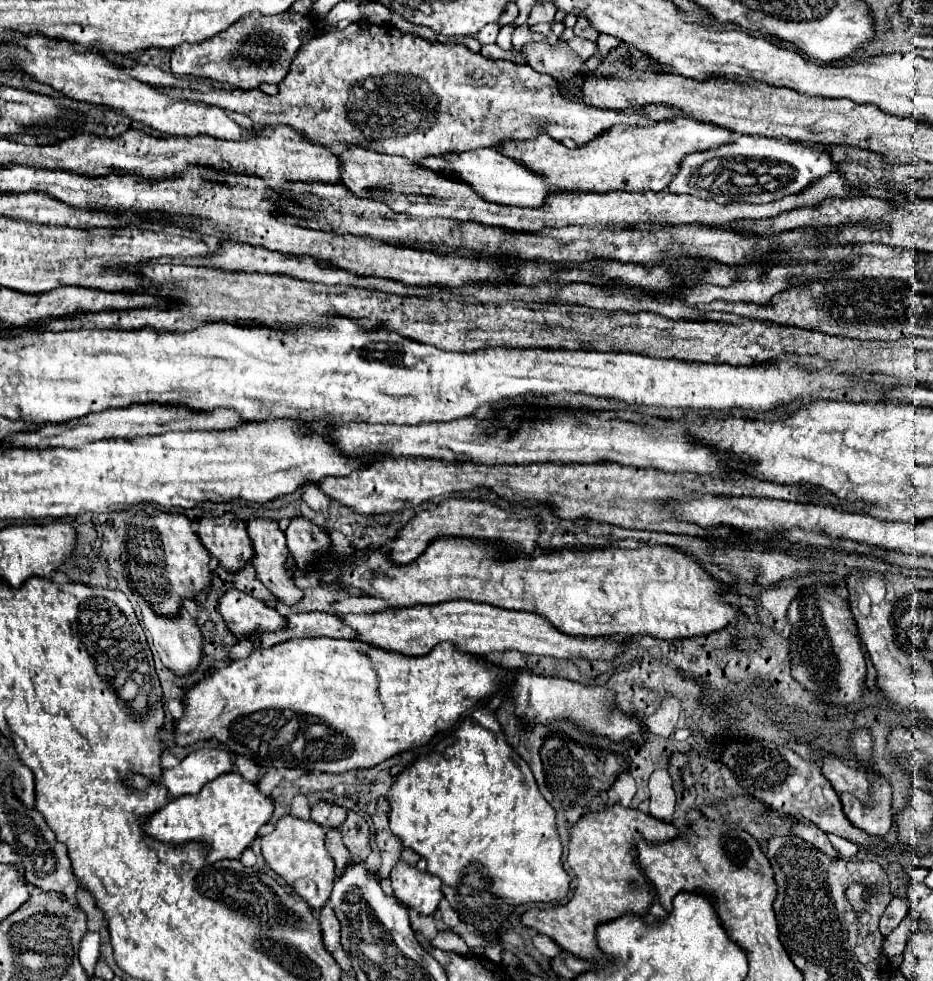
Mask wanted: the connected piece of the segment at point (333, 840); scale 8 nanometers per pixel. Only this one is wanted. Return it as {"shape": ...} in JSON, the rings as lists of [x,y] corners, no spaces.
{"shape":[[[333,828],[327,830],[327,850],[329,850],[331,858],[335,860],[335,866],[337,866],[337,878],[343,876],[345,868],[353,862],[353,856],[351,856],[351,852],[345,848],[339,830],[333,830]]]}

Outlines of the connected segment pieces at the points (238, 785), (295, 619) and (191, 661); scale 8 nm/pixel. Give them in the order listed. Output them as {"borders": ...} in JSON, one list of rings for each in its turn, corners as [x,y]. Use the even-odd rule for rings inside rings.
{"borders":[[[[229,772],[211,780],[199,794],[187,794],[171,800],[165,808],[155,812],[145,824],[145,832],[161,842],[201,842],[209,848],[211,862],[225,858],[239,858],[245,848],[251,846],[259,828],[269,822],[273,814],[273,802],[257,788],[255,782],[247,782],[241,774]]],[[[309,612],[309,614],[291,614],[287,620],[287,628],[253,636],[251,642],[255,646],[273,646],[293,638],[349,638],[355,640],[359,634],[351,630],[339,616],[327,612]],[[261,638],[261,642],[259,642]]],[[[139,596],[139,606],[141,606],[141,614],[143,614],[143,624],[151,632],[151,638],[159,652],[161,662],[177,676],[193,674],[201,662],[201,652],[203,652],[203,634],[197,626],[197,622],[187,614],[185,608],[183,608],[183,612],[179,612],[179,618],[165,620],[165,616],[155,616],[151,606],[147,606],[147,602],[141,596]]]]}

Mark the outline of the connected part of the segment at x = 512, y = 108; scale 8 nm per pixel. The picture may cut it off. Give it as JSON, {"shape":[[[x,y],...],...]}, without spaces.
{"shape":[[[353,22],[349,24],[345,30],[331,30],[321,38],[313,38],[311,42],[307,42],[301,50],[299,56],[293,60],[291,64],[291,72],[287,74],[287,78],[279,84],[279,94],[277,96],[267,96],[263,94],[259,88],[251,88],[251,90],[209,90],[209,92],[195,92],[195,90],[181,90],[181,88],[159,88],[163,92],[167,92],[167,96],[175,96],[179,100],[193,100],[193,102],[203,102],[209,106],[219,106],[223,110],[231,110],[231,112],[241,112],[247,114],[255,126],[291,126],[293,130],[297,130],[299,134],[303,134],[307,138],[307,142],[319,142],[325,148],[335,148],[339,152],[339,148],[343,148],[345,144],[353,144],[353,146],[361,146],[361,148],[371,148],[375,152],[383,152],[383,154],[391,154],[391,156],[403,156],[409,158],[413,162],[419,162],[427,156],[439,156],[439,152],[465,152],[465,150],[473,150],[473,148],[487,148],[487,146],[497,146],[505,140],[527,140],[531,136],[537,136],[537,132],[547,130],[547,134],[555,140],[563,140],[563,138],[571,138],[575,140],[579,146],[589,144],[591,140],[595,140],[599,134],[611,130],[613,126],[639,126],[639,118],[645,118],[643,124],[653,124],[659,120],[675,120],[677,116],[683,116],[677,108],[655,108],[653,110],[653,118],[647,112],[635,112],[635,110],[605,110],[605,108],[595,108],[591,104],[585,104],[581,94],[571,94],[565,96],[565,92],[559,88],[561,84],[557,80],[553,80],[551,76],[543,76],[539,72],[535,72],[531,66],[519,66],[507,60],[491,60],[485,58],[481,54],[473,54],[465,44],[455,44],[455,42],[427,42],[425,38],[417,36],[417,34],[407,34],[401,32],[399,28],[391,26],[391,24],[383,24],[383,26],[375,26],[369,22]]]}

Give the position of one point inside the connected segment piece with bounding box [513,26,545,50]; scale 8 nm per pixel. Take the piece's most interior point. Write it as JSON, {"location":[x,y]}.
{"location":[522,36]}

